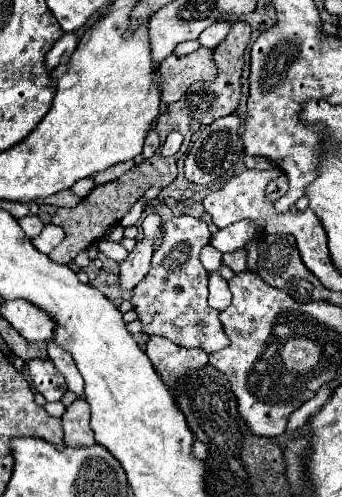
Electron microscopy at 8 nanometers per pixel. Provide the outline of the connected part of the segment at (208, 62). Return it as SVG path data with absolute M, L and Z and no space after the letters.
M200 47L194 53L184 55L184 57L170 53L160 63L160 77L164 81L162 103L166 103L166 105L176 103L186 95L186 91L194 83L198 83L198 81L212 83L216 79L214 51Z

